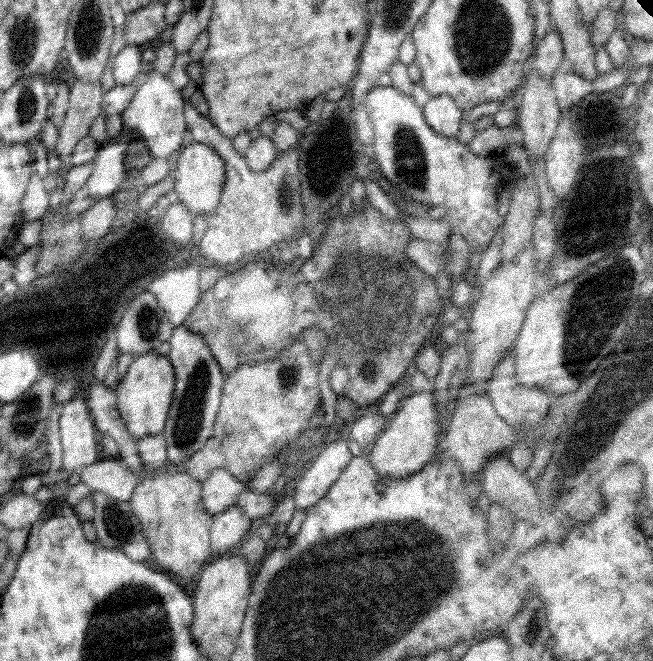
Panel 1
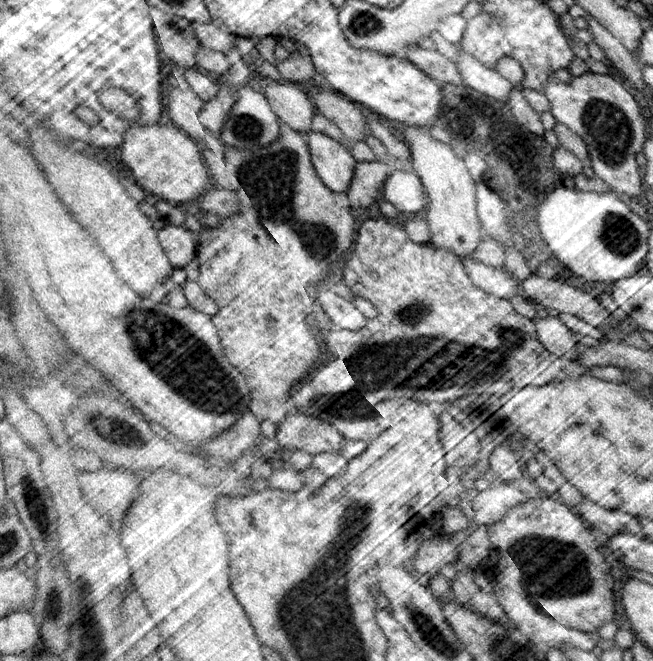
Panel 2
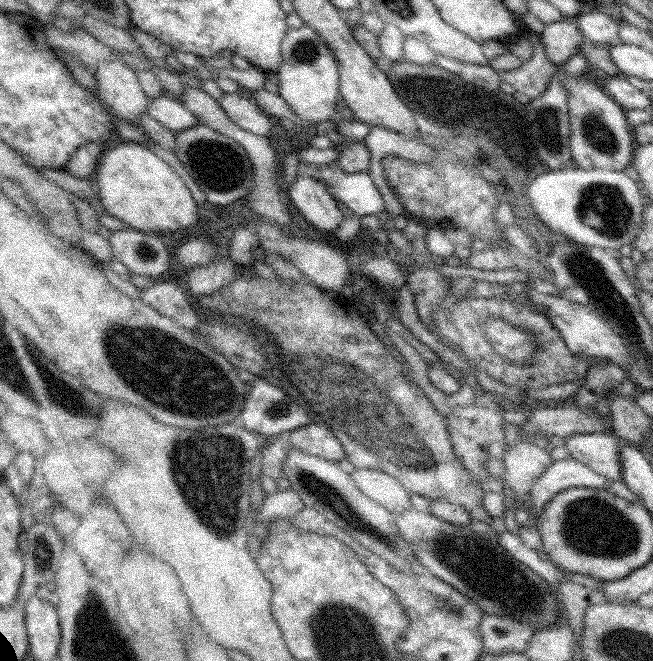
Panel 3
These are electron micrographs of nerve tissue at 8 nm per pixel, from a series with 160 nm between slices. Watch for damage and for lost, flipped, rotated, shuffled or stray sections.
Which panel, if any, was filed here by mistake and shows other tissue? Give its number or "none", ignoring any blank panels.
none

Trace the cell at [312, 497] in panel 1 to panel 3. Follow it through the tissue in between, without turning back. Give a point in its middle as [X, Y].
[144, 252]

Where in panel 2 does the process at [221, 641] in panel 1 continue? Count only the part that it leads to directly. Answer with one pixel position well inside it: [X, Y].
[164, 159]

